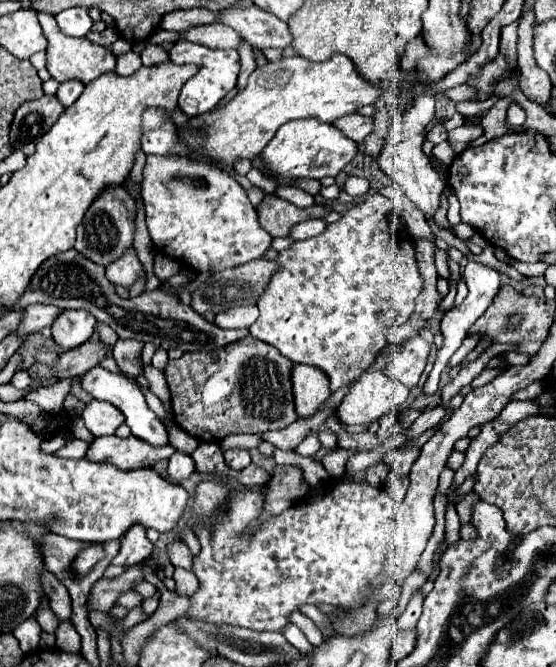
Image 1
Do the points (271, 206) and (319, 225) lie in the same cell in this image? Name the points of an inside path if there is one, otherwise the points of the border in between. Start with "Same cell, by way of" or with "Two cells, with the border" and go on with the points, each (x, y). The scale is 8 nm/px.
Two cells, with the border (288, 237), (289, 232), (291, 232), (295, 224), (299, 224), (299, 222), (305, 222), (305, 220), (310, 219), (323, 219)

